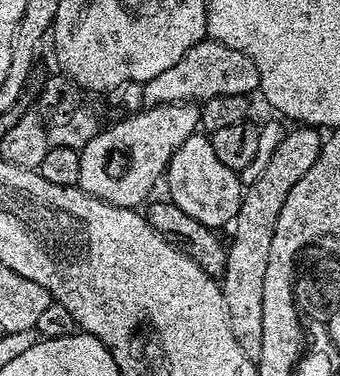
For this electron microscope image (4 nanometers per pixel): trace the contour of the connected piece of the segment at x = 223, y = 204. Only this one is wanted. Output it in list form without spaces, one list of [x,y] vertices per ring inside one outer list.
[[[204,134],[186,138],[186,142],[174,150],[166,169],[167,180],[167,199],[176,204],[178,210],[190,214],[190,218],[213,230],[227,229],[235,221],[244,201],[245,185],[240,183],[237,169],[218,162],[211,139]]]

